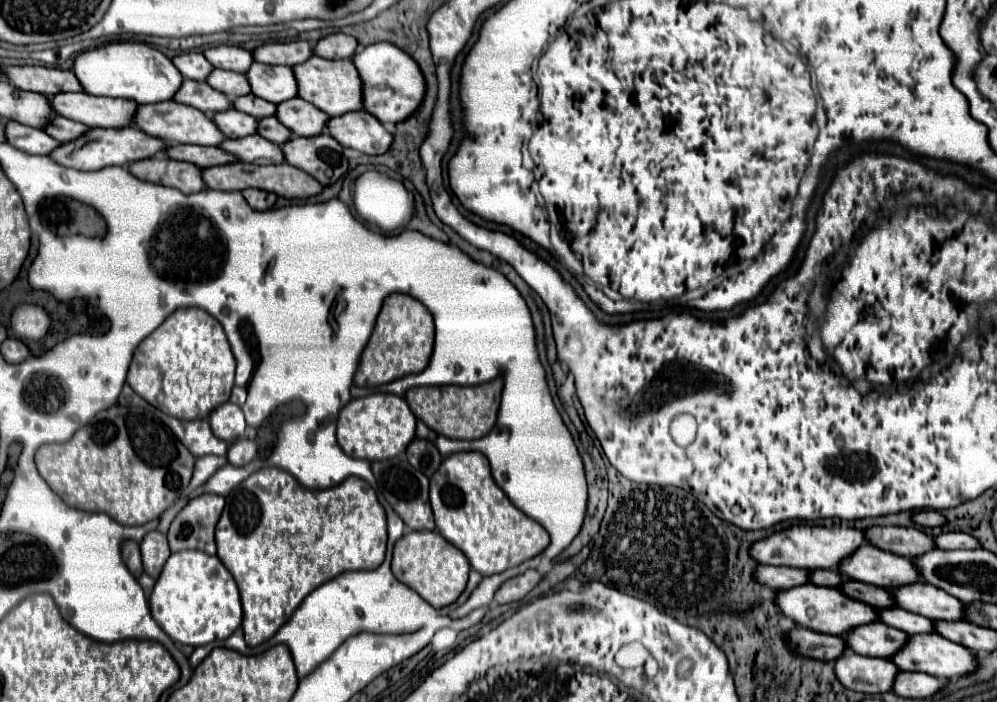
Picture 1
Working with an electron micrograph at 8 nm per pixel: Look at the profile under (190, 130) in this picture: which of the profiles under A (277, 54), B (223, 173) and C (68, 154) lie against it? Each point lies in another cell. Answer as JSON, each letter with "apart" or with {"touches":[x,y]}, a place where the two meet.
{"A":"apart","B":"apart","C":{"touches":[151,135]}}

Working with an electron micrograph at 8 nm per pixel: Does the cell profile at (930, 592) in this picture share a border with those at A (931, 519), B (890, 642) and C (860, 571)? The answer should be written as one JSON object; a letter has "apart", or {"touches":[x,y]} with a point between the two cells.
{"A":"apart","B":"apart","C":{"touches":[905,584]}}

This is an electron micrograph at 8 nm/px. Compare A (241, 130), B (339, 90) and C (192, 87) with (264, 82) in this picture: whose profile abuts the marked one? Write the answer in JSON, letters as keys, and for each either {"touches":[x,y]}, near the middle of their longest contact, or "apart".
{"A":"apart","B":{"touches":[296,81]},"C":"apart"}

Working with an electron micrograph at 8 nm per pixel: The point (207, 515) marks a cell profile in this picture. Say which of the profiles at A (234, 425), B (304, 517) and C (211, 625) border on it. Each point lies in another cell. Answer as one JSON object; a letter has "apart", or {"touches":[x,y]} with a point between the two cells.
{"A":"apart","B":{"touches":[216,524]},"C":{"touches":[196,549]}}

